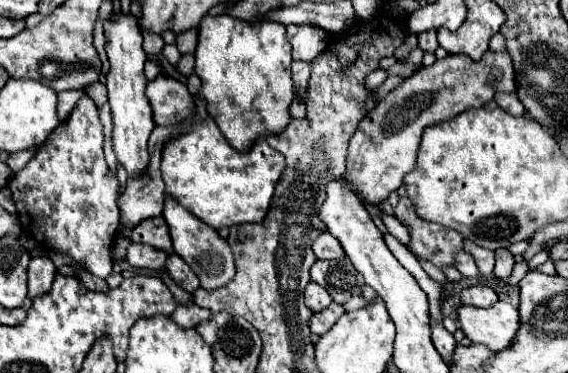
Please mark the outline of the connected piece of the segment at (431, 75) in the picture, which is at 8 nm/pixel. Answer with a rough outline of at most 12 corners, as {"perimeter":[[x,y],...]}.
{"perimeter":[[506,51],[420,67],[360,121],[344,181],[380,205],[428,125],[516,91]]}

